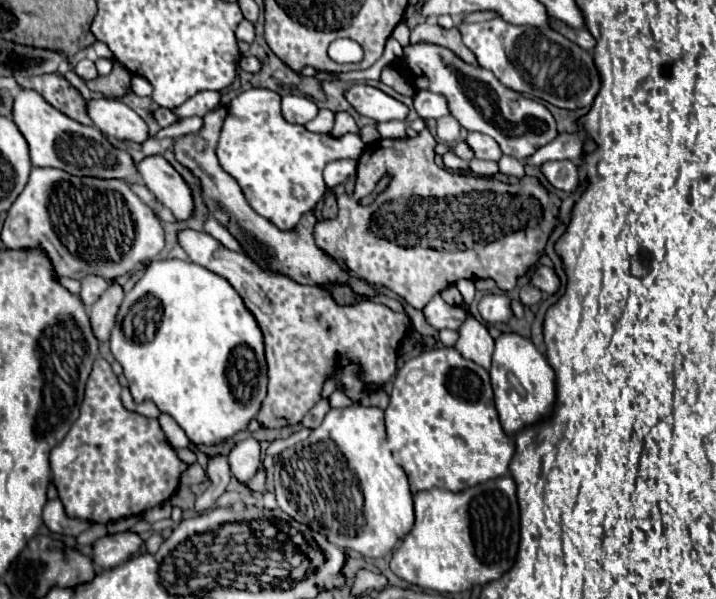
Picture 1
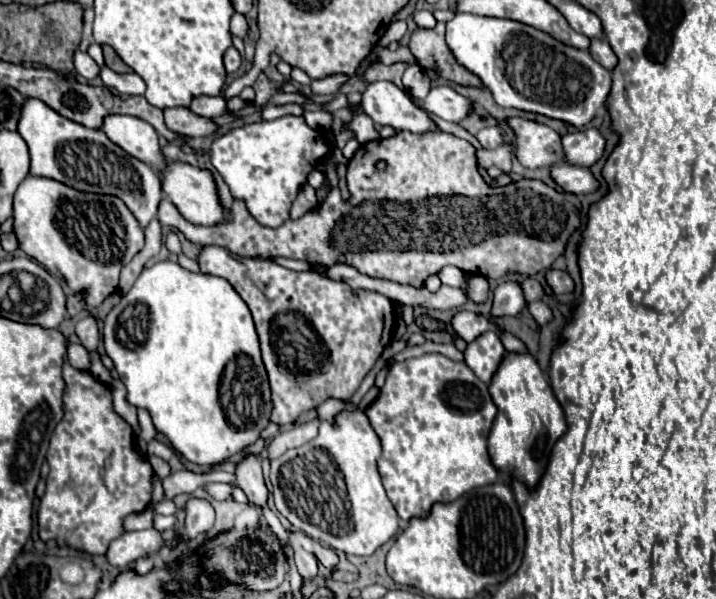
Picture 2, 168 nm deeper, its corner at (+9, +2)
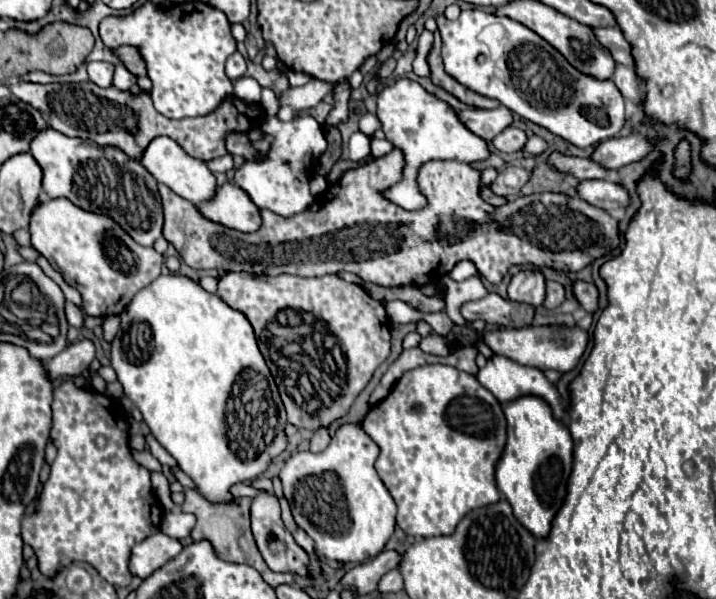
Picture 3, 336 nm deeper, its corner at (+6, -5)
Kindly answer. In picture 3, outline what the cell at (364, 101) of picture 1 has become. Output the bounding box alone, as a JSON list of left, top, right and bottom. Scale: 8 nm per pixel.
[377,77,491,209]

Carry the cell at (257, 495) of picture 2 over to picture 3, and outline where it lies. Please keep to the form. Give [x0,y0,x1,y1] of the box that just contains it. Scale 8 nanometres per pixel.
[251,493,321,579]

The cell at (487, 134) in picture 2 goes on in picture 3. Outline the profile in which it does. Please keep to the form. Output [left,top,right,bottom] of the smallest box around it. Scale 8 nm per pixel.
[493,127,527,153]

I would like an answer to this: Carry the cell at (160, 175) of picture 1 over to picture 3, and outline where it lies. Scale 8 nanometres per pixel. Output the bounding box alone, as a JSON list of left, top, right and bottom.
[199,183,261,233]

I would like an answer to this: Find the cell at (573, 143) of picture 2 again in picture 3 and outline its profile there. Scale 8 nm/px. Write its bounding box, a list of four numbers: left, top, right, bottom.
[591,133,655,171]

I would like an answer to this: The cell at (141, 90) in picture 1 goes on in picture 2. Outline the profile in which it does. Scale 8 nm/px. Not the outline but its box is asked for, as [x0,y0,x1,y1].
[100,68,146,94]

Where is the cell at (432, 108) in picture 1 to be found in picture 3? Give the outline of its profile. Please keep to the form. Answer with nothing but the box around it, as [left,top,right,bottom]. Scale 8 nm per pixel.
[459,107,513,141]

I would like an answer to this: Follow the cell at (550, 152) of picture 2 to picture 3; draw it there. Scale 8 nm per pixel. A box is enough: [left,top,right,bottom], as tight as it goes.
[551,153,607,179]

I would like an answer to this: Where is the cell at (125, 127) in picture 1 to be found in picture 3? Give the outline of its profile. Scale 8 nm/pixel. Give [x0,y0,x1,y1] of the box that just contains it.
[141,137,217,205]

